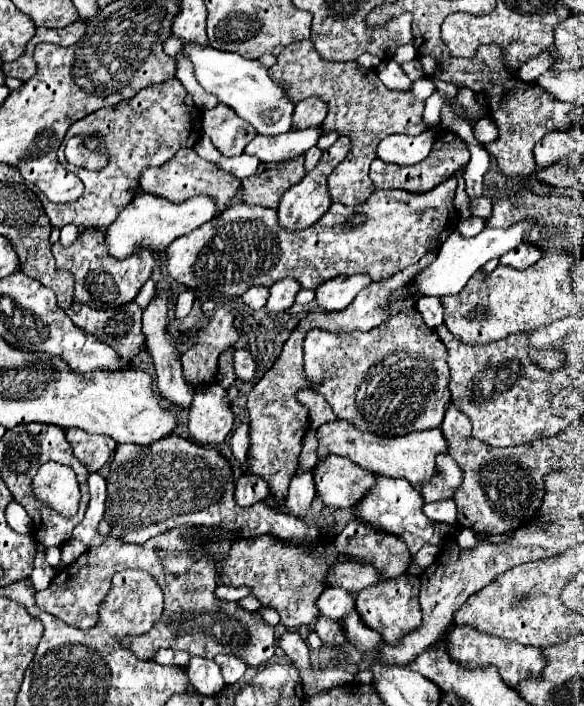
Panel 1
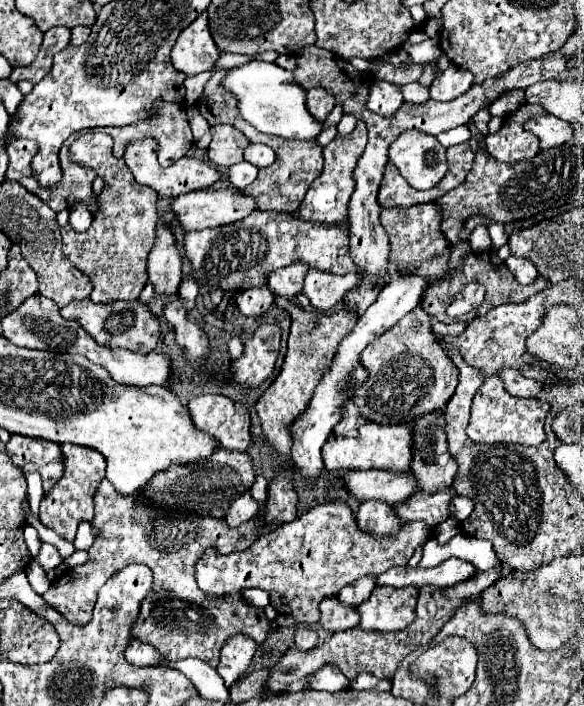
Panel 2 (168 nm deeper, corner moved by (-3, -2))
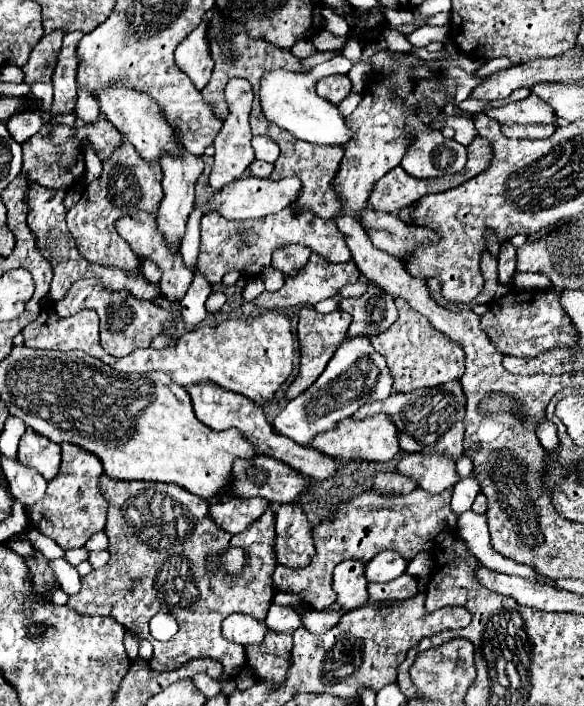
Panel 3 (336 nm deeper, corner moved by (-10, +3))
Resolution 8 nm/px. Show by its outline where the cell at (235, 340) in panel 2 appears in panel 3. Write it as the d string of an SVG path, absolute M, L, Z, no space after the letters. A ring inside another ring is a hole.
M312 253L310 261L306 263L306 269L302 269L302 273L294 273L294 277L284 277L284 287L278 289L276 293L268 293L264 291L258 301L244 302L241 310L246 317L251 317L254 307L264 307L264 309L286 309L286 307L312 307L322 299L330 299L334 297L342 285L346 283L356 283L360 277L358 267L354 261L346 261L346 263L330 263L326 261L322 255Z

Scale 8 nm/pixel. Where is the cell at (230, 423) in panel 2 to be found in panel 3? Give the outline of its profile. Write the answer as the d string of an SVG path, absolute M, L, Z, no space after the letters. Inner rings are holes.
M200 381L198 385L192 385L188 389L190 397L192 397L192 407L194 407L194 413L196 417L208 425L210 429L216 429L216 431L222 431L222 429L238 429L242 435L246 435L246 439L264 455L268 457L274 457L278 461L284 461L286 465L290 465L292 469L312 477L312 479L318 479L318 481L324 481L324 479L332 479L338 471L336 467L336 461L330 459L328 455L322 455L320 451L312 449L312 447L302 447L298 443L294 443L292 439L288 437L280 437L276 435L272 429L270 429L270 423L266 421L264 417L264 411L254 405L248 397L242 397L238 393L230 393L228 389L222 389L218 385L214 385L212 381Z

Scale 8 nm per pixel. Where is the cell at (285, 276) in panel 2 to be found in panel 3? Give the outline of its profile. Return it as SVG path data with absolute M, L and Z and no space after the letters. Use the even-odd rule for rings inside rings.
M284 245L274 249L274 257L272 257L272 267L280 269L286 275L292 275L296 271L300 271L308 257L310 257L310 249L306 249L304 245Z

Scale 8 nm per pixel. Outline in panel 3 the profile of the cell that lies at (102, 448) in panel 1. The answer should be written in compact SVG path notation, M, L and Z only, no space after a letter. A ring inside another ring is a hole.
M62 443L62 461L58 475L48 483L46 495L26 509L30 527L38 529L42 535L54 539L64 551L74 547L84 547L86 541L104 529L108 501L98 491L98 479L102 475L102 463L96 455L84 451L82 447Z

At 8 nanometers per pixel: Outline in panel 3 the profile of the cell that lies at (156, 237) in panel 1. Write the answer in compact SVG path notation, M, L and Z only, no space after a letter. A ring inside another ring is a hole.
M244 177L236 179L230 185L226 185L220 193L210 199L210 209L218 211L226 219L260 219L272 213L278 213L280 209L290 207L300 193L302 181L298 177L290 179L280 179L280 181L270 181L270 179L258 179L258 177Z

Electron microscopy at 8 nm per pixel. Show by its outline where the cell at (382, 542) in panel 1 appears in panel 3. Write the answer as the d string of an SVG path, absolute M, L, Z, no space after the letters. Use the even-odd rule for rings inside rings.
M396 469L382 471L374 477L374 489L380 493L410 493L416 487L418 483L412 477L406 477Z

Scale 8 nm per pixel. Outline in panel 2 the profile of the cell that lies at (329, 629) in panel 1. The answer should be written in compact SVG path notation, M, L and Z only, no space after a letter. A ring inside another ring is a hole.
M337 596L325 598L323 604L319 606L321 610L321 628L327 630L329 634L333 632L343 632L359 626L359 614L355 608L349 608L337 600Z

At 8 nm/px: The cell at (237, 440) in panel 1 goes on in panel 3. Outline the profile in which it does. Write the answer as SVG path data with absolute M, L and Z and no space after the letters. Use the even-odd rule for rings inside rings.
M106 475L100 477L100 493L108 499L108 523L104 533L110 539L110 561L102 567L92 571L90 575L82 577L82 591L72 595L68 605L78 613L90 613L100 617L114 617L120 625L130 631L140 633L154 645L154 653L150 659L150 667L154 671L170 671L184 665L196 657L210 657L222 663L224 673L232 675L230 671L230 655L228 655L228 641L222 637L222 621L232 613L248 613L258 621L264 621L268 607L272 605L274 589L272 589L272 573L276 569L276 555L274 555L274 513L268 509L258 521L254 521L246 531L238 535L230 535L208 517L208 503L178 485L170 483L150 483L150 481L116 481ZM230 547L241 547L247 555L246 569L238 573L238 577L230 577L219 566L213 567L207 562L211 554L218 554ZM138 577L138 585L130 585ZM158 611L170 611L180 629L174 639L160 643L150 637L148 621Z

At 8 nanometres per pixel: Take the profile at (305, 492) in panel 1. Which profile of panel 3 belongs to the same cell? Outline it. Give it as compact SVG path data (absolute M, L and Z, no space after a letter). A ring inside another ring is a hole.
M368 337L344 339L344 343L326 365L324 373L310 385L310 389L306 389L300 397L292 399L280 411L280 415L272 421L272 427L278 435L290 437L296 443L308 443L318 433L330 431L344 417L354 415L364 403L374 403L390 397L392 385L392 373L386 367L384 357L374 351Z

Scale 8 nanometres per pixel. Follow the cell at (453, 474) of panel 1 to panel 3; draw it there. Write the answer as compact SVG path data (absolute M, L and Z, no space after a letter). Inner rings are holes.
M448 381L446 385L436 385L434 389L416 389L414 393L394 393L392 397L388 397L386 401L378 401L378 403L372 403L372 405L366 405L366 407L362 407L360 411L358 411L358 417L360 417L360 413L364 413L364 417L366 415L376 415L376 413L386 413L388 417L390 417L390 421L396 425L396 429L398 429L398 443L400 443L400 449L404 449L404 451L408 451L408 453L440 453L440 455L450 455L450 457L460 457L462 455L462 439L464 439L464 409L466 409L466 397L464 397L464 393L462 393L462 385L460 385L460 381Z

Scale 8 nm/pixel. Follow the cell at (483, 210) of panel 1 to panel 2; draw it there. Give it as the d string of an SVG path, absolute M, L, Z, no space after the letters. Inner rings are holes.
M491 222L489 224L489 234L491 240L495 242L495 250L499 250L503 244L507 244L507 234L505 234L505 226L499 222Z

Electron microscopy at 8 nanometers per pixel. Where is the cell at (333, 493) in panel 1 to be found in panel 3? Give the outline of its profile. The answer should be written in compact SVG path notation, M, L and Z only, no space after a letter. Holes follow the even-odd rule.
M412 453L398 461L396 469L418 481L418 487L430 493L442 493L448 487L454 487L460 477L456 473L456 461L446 455L432 453Z

